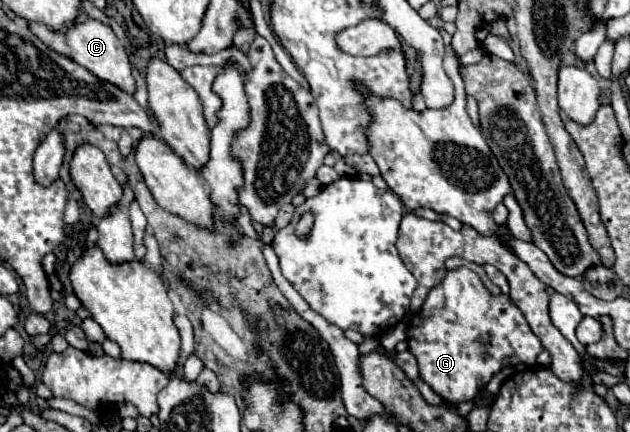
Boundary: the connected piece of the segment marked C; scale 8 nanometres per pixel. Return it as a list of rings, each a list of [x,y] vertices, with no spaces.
[[[87,18],[83,22],[77,22],[73,28],[69,28],[65,32],[65,38],[67,38],[67,46],[71,50],[71,58],[79,66],[83,66],[91,74],[95,74],[99,80],[111,82],[117,88],[125,90],[127,94],[135,94],[137,86],[135,86],[135,78],[131,76],[131,58],[129,58],[123,44],[119,42],[119,38],[113,34],[113,30],[109,26]]]

